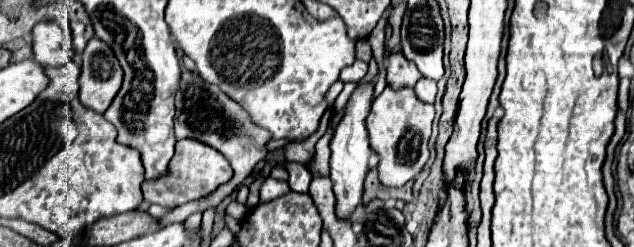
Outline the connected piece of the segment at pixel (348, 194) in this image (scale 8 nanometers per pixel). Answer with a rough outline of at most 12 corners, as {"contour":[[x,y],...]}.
{"contour":[[357,84],[331,140],[337,216],[361,202],[369,170],[365,118],[375,84]]}

